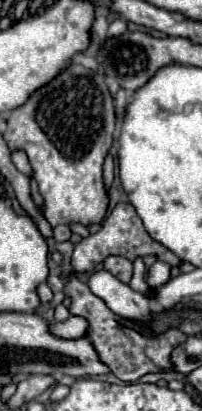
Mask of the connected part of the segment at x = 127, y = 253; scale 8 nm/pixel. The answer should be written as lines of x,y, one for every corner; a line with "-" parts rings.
118,203
112,213
104,219
102,229
86,239
82,239
76,247
74,247
74,255
72,255
72,271
74,273
84,273
84,271
92,271
92,263
102,263
108,255
120,255
120,257
128,257
130,261
144,257
144,255
156,255
160,261
170,263
170,265
180,265
180,259
162,247
160,243
156,243
144,229
136,209
130,203

